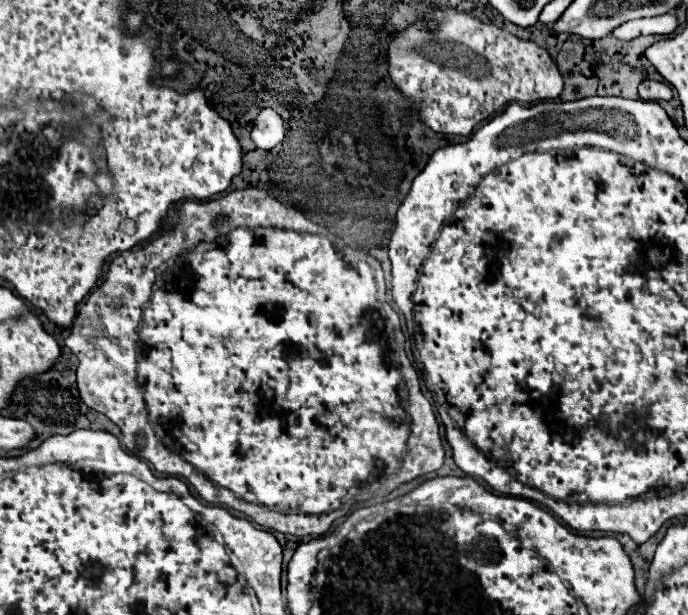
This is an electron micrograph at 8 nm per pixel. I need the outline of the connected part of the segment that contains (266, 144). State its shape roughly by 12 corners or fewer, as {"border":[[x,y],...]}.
{"border":[[262,109],[252,141],[270,151],[284,139],[284,119]]}

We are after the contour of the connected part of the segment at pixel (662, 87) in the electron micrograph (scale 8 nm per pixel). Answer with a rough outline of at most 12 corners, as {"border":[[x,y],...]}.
{"border":[[642,81],[640,97],[670,101],[672,89],[660,81]]}

